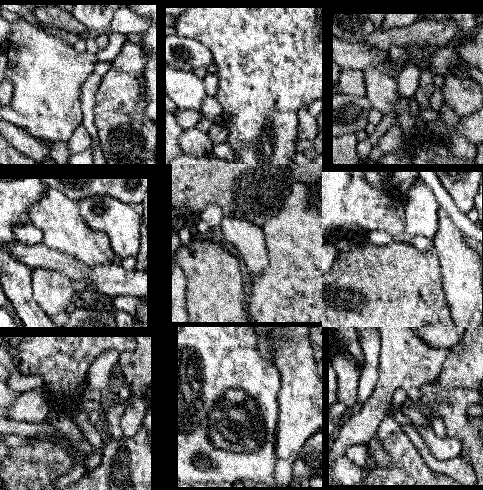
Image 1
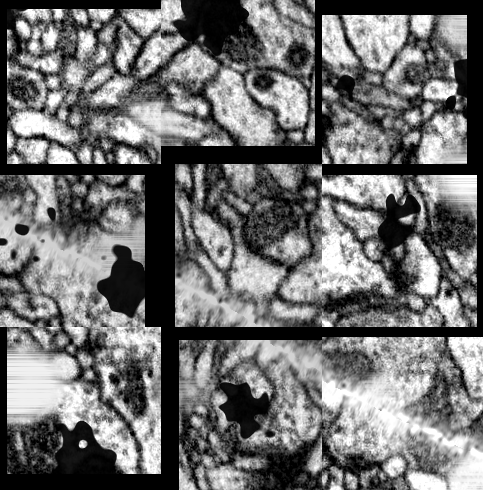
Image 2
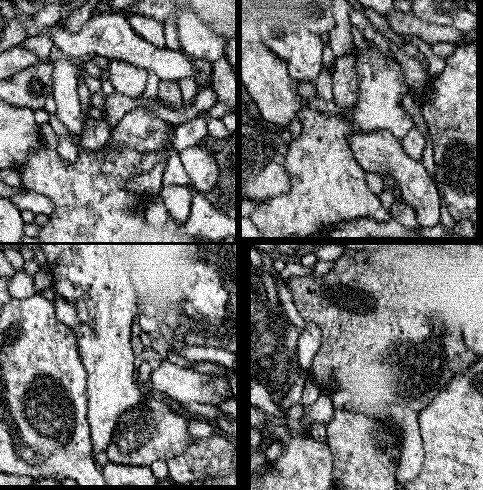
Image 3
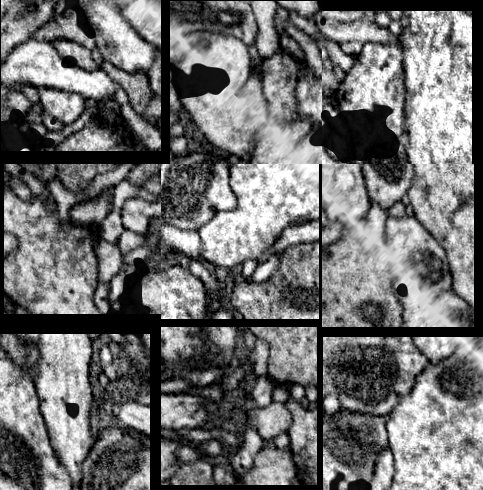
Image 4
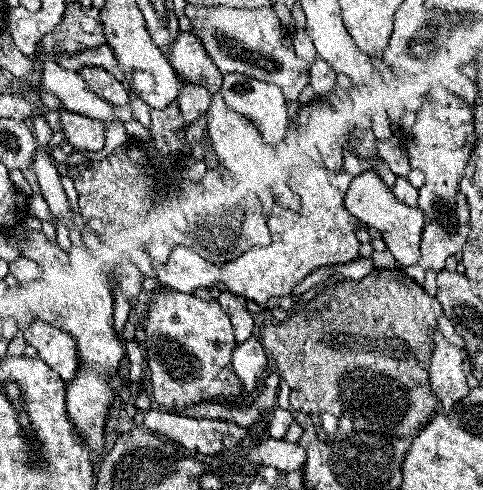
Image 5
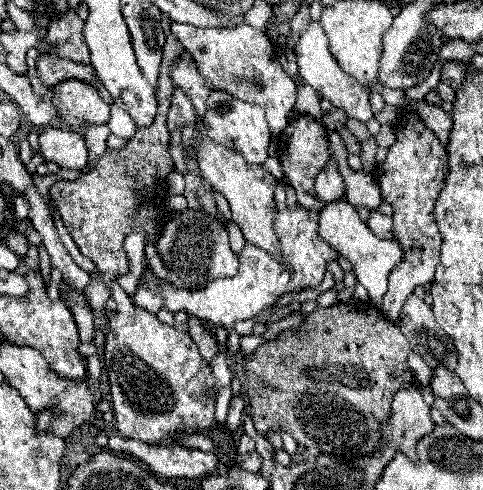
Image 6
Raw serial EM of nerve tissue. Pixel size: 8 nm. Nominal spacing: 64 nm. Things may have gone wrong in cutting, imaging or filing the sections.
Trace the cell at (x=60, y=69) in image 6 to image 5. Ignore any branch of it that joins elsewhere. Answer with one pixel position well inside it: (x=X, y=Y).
(x=103, y=57)

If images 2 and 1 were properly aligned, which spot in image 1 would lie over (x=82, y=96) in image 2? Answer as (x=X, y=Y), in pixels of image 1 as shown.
(x=409, y=26)

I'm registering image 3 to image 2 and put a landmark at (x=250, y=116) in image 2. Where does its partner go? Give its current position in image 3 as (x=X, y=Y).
(x=264, y=62)

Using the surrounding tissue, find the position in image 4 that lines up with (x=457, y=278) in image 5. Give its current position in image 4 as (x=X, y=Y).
(x=405, y=220)

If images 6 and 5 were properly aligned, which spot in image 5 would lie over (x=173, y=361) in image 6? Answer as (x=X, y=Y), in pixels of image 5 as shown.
(x=206, y=335)

